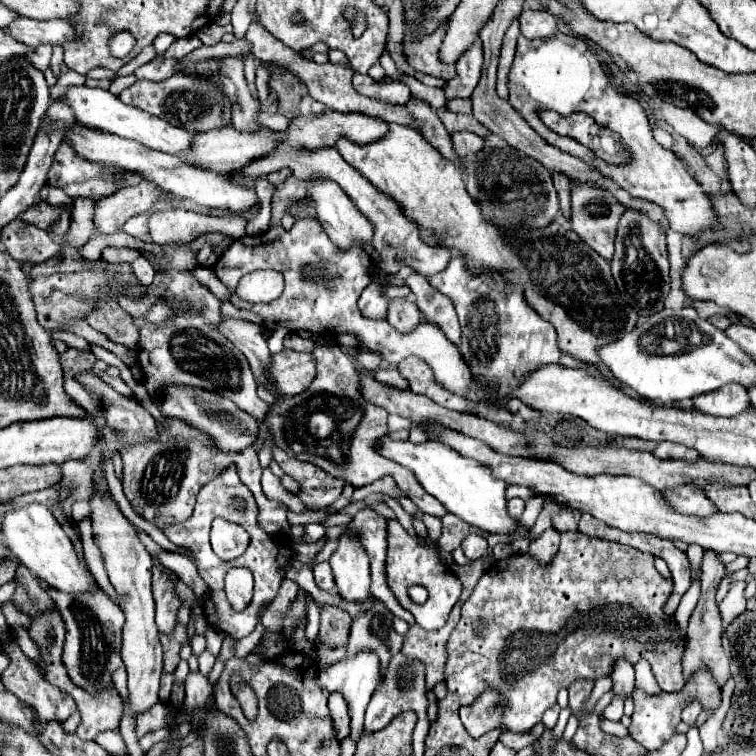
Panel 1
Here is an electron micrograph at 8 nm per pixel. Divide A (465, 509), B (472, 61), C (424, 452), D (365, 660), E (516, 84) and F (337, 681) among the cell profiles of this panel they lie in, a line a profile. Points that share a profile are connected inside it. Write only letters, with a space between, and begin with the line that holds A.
A C
B
D F
E

